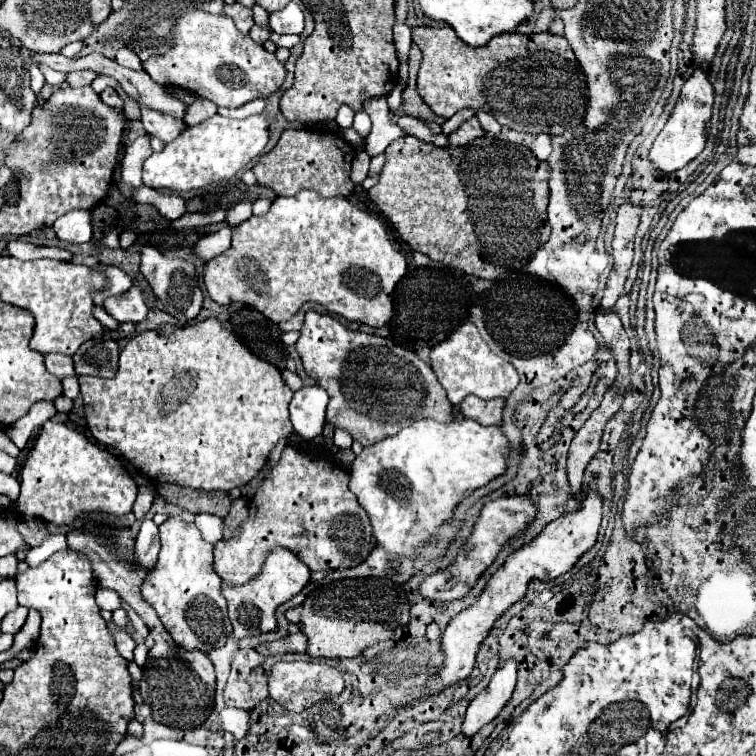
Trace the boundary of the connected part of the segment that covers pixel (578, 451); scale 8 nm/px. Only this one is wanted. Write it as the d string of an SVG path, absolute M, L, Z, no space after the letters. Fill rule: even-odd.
M610 388L604 394L602 404L592 412L592 416L586 420L586 424L576 432L570 452L568 452L568 480L572 486L572 492L580 492L582 488L582 474L586 464L592 460L592 456L598 452L602 430L606 422L618 412L624 398L622 388Z

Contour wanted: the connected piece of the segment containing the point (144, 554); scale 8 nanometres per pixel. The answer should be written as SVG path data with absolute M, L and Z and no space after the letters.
M146 518L140 526L138 538L136 538L136 552L134 552L134 562L144 568L150 570L156 560L158 560L158 552L160 552L160 538L158 538L158 526L154 524L154 520Z

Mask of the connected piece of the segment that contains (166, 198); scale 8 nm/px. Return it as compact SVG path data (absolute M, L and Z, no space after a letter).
M142 186L134 192L134 198L138 204L156 206L166 220L176 220L186 213L184 198L176 192L162 192L162 190L152 190L148 186Z

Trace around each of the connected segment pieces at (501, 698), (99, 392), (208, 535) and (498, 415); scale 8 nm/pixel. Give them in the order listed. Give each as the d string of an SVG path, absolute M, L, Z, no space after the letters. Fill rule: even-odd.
M514 660L504 662L504 666L498 668L496 674L492 676L488 688L482 690L470 702L462 724L462 734L466 738L472 738L484 724L492 722L500 714L500 710L508 704L516 686L516 672L518 664Z
M208 318L198 324L180 326L170 336L162 336L156 330L142 330L124 346L124 350L120 354L120 368L114 378L102 380L102 378L94 378L94 376L78 376L78 384L80 384L80 394L84 396L86 424L92 432L92 436L100 444L104 444L108 448L116 448L138 472L142 472L144 476L148 476L152 482L158 482L158 484L174 482L178 486L204 490L204 492L210 492L210 490L228 492L232 488L244 486L262 470L262 466L266 464L266 458L272 452L272 448L276 446L276 442L282 436L286 438L292 432L292 422L288 418L288 404L290 404L294 392L284 384L280 370L276 366L272 366L270 362L256 358L244 344L240 344L236 334L232 330L224 328L216 318Z
M198 514L196 516L196 526L198 526L203 539L208 543L215 544L223 538L224 522L218 516Z
M468 396L460 404L460 412L466 418L474 418L484 426L500 426L502 424L502 410L506 400L482 400L478 396Z

